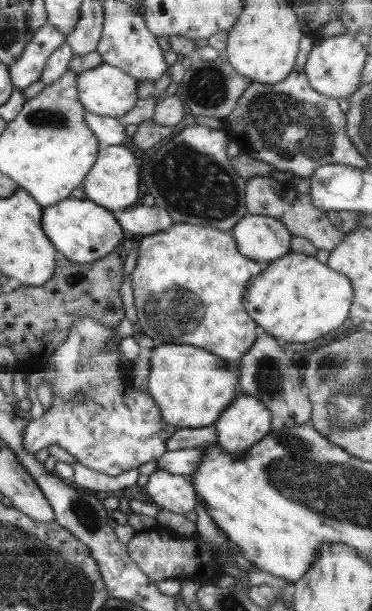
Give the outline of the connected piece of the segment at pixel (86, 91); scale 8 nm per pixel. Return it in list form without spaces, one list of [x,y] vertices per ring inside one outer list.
[[[103,62],[78,74],[79,100],[96,115],[120,118],[135,106],[138,82],[125,70]]]

